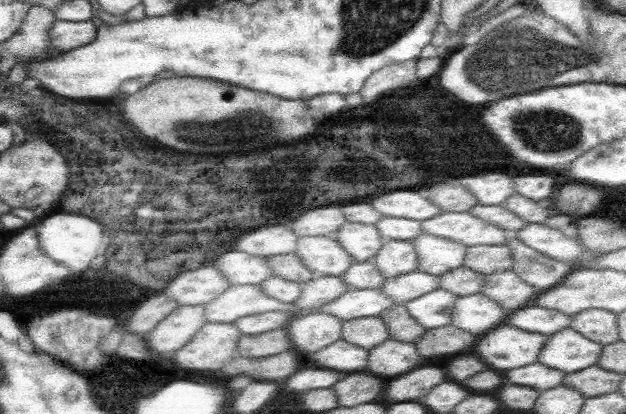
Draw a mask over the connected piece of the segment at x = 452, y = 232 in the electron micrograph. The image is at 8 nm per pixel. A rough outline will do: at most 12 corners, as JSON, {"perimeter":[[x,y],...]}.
{"perimeter":[[440,212],[422,233],[465,247],[506,245],[504,230],[466,212]]}

